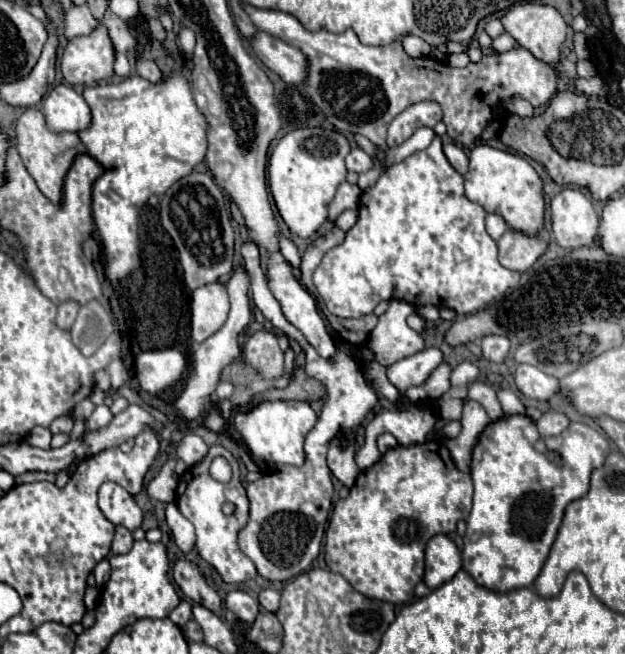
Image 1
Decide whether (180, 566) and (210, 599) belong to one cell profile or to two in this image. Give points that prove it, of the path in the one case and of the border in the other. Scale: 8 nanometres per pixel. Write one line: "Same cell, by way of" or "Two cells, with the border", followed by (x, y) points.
Same cell, by way of (196, 578)

